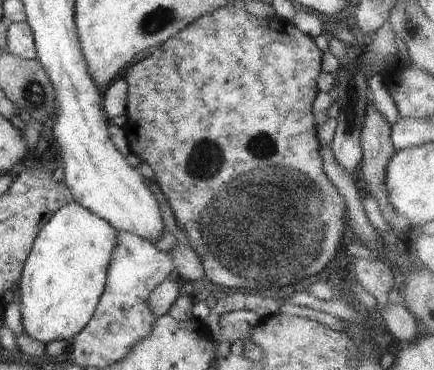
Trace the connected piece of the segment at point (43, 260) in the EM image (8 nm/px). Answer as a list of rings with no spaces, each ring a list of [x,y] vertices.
[[[77,202],[62,207],[50,217],[35,238],[31,253],[25,260],[18,290],[21,292],[21,327],[22,333],[41,341],[43,345],[51,341],[66,341],[87,327],[99,300],[105,293],[106,275],[111,263],[111,253],[115,249],[117,230],[108,221],[91,213]]]

